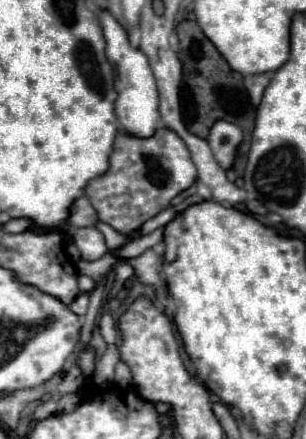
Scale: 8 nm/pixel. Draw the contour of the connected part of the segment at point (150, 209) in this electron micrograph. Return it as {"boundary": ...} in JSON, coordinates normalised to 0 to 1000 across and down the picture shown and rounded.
{"boundary":[[[516,294],[490,317],[451,317],[392,303],[359,358],[359,385],[294,412],[281,444],[294,449],[327,503],[366,513],[392,531],[464,517],[490,494],[556,472],[562,453],[647,412],[647,390],[621,367],[621,344],[569,312],[556,294]]]}

